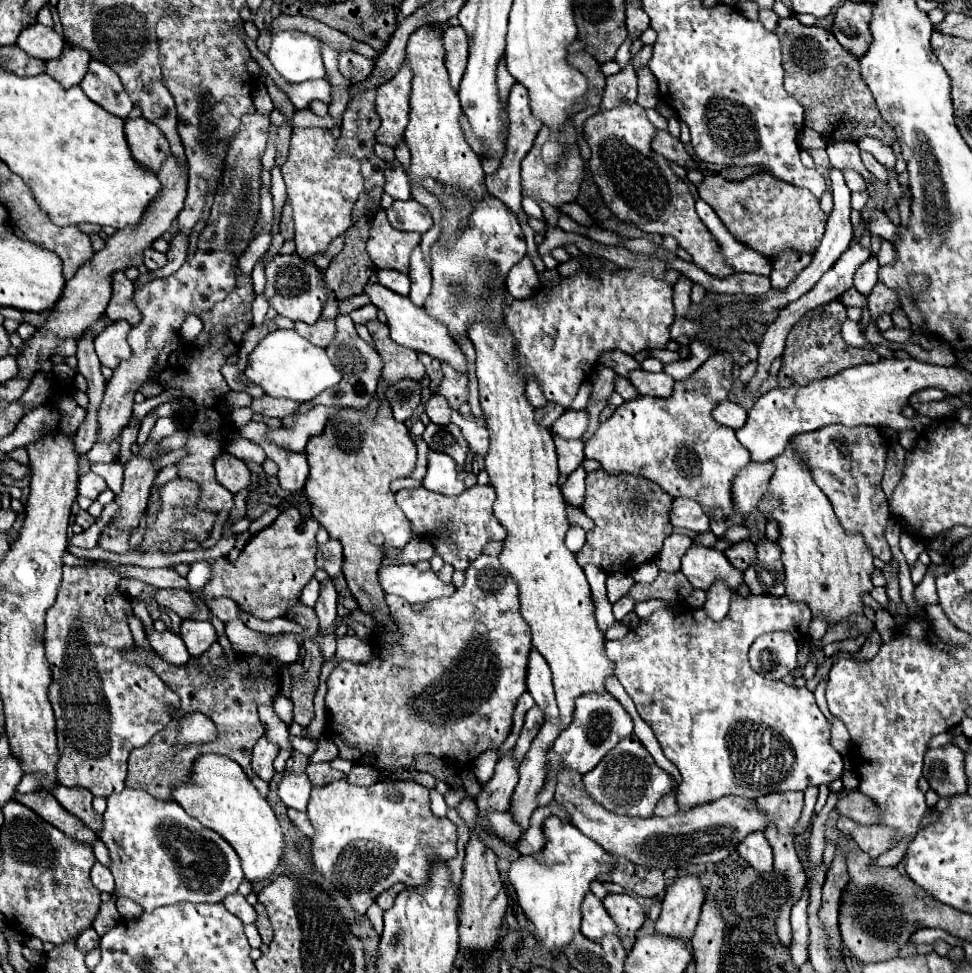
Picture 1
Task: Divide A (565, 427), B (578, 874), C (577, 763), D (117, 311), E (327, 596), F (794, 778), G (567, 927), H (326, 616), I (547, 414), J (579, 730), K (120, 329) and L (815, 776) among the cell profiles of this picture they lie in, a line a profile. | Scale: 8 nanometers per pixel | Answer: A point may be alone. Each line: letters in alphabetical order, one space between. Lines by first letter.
A
B G
C J
D
E H
F L
I
K

